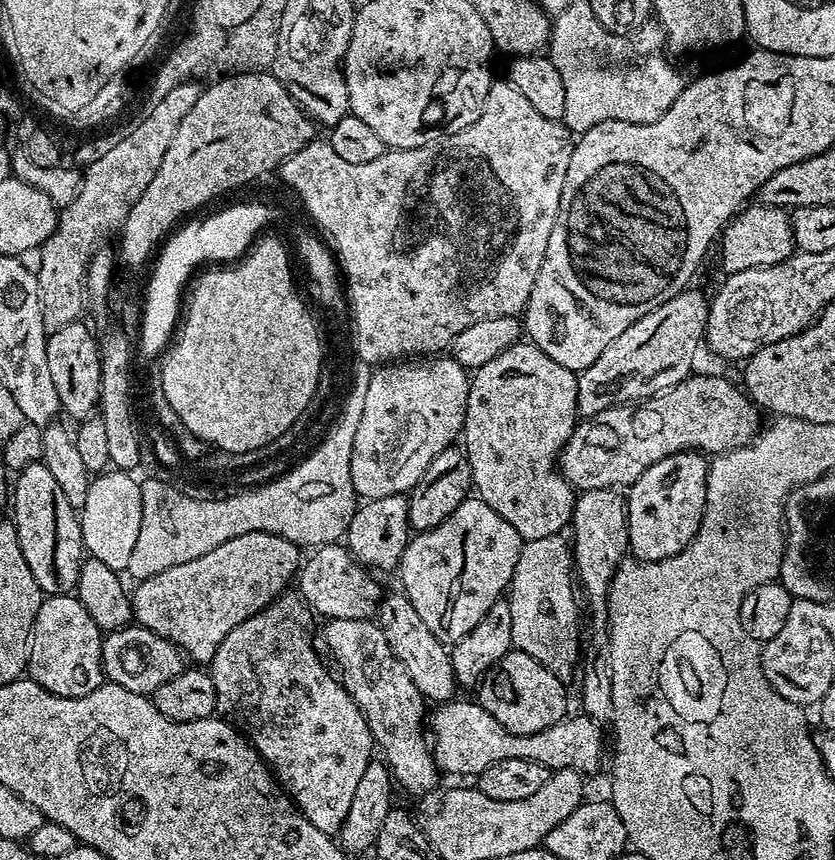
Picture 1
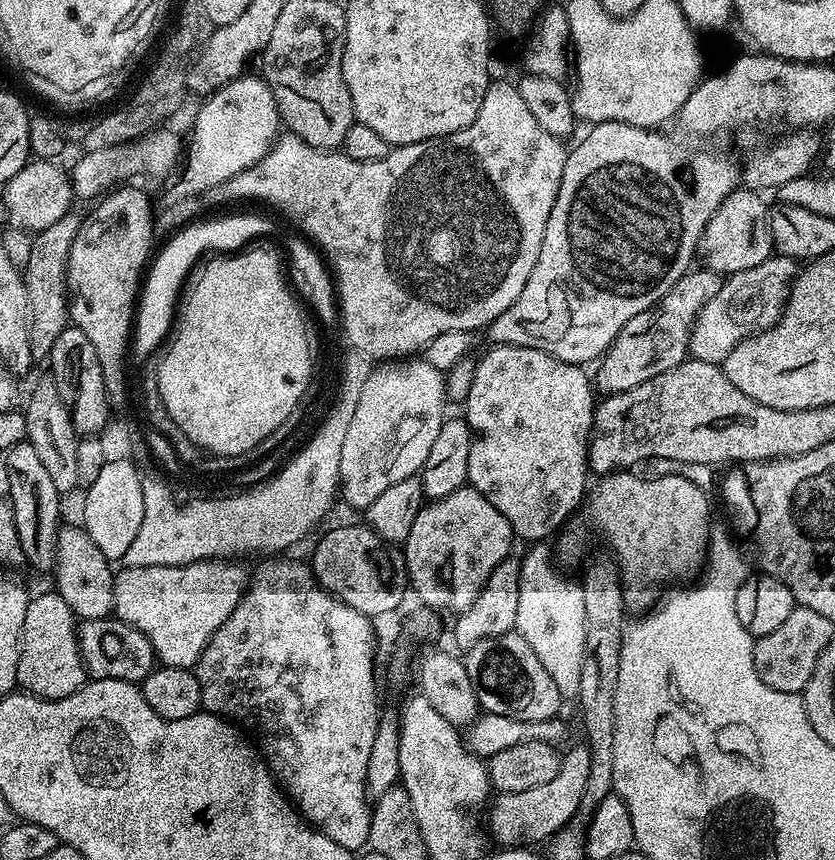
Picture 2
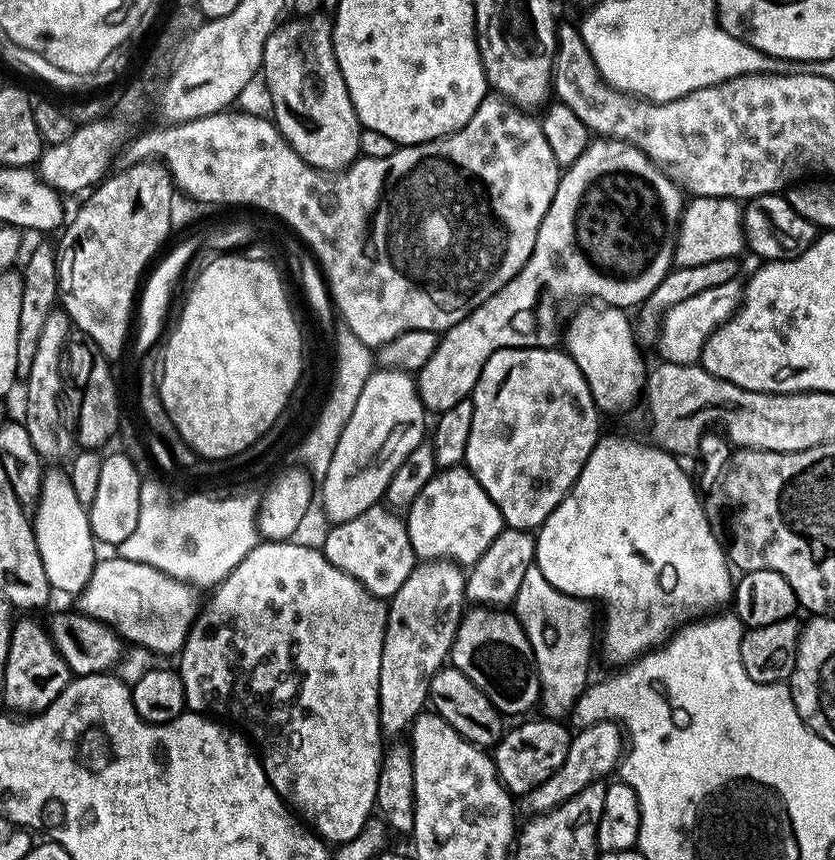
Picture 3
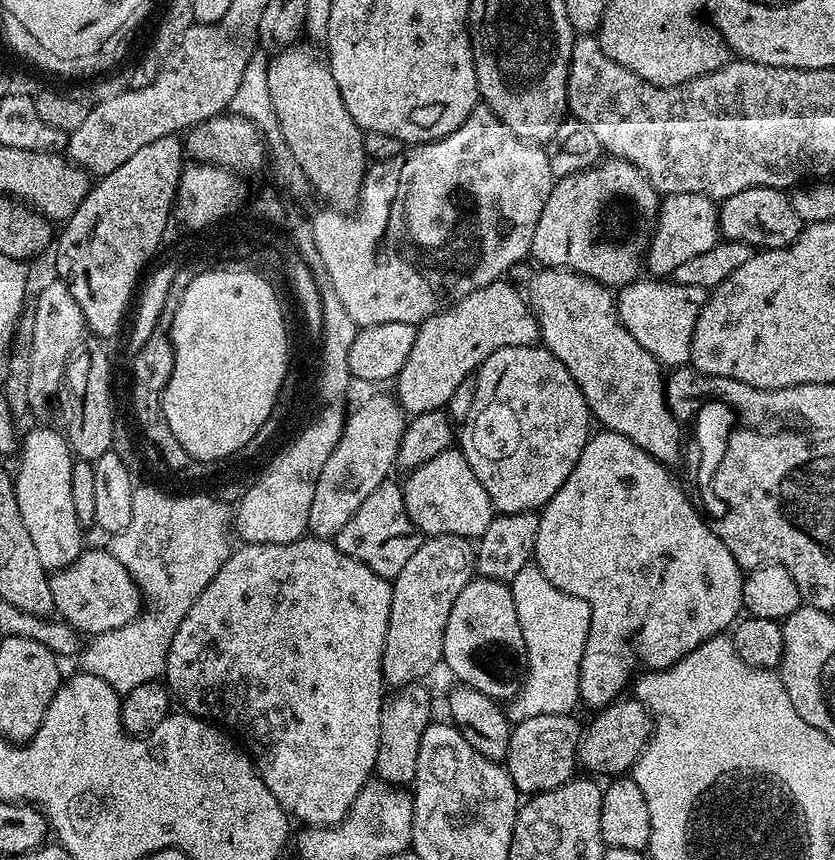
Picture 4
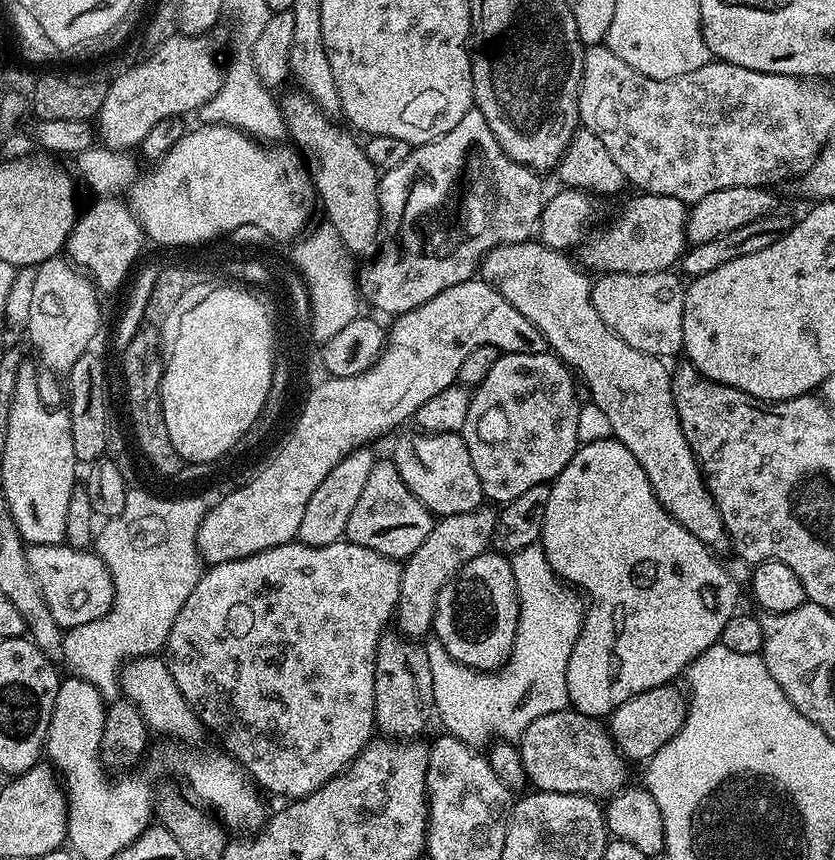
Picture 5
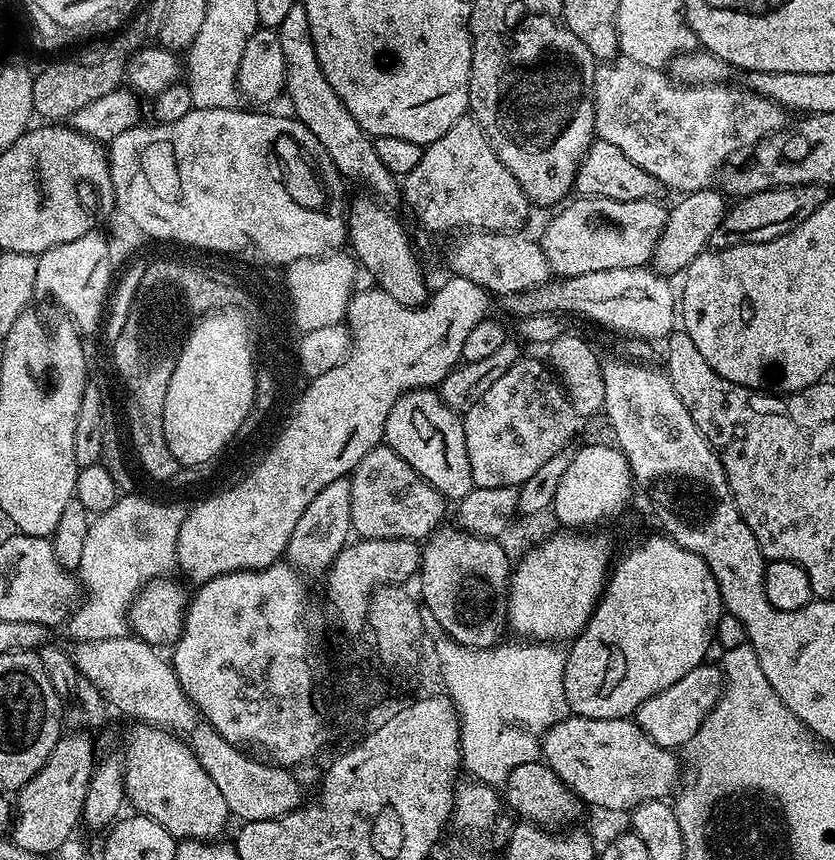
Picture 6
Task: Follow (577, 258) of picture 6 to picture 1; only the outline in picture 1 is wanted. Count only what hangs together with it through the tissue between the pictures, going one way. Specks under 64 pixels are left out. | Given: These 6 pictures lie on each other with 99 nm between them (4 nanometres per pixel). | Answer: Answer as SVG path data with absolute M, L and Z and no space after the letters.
M752 202L743 210L736 213L723 232L718 237L718 248L720 244L720 264L725 273L741 272L742 270L754 270L762 266L774 266L786 258L790 258L796 248L796 239L792 233L792 218L785 209L779 206L769 206L759 202Z

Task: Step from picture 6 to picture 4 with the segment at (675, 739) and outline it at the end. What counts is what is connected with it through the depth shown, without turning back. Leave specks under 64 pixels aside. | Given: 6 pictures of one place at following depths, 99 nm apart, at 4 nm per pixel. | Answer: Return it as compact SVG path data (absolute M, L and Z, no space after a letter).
M635 698L617 699L608 705L607 708L601 708L595 713L596 716L592 720L592 725L583 729L580 738L580 747L578 749L578 764L581 769L585 768L585 773L595 774L597 777L608 776L607 778L616 778L621 774L627 773L632 765L636 763L636 759L644 753L648 747L648 737L652 735L653 717L649 716L647 708Z

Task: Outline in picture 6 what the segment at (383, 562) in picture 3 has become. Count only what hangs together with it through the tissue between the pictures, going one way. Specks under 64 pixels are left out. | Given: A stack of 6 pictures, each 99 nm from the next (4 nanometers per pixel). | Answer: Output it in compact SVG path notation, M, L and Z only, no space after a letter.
M381 446L370 450L350 473L351 531L361 540L406 538L423 541L441 527L446 501L430 482L426 482L394 449Z

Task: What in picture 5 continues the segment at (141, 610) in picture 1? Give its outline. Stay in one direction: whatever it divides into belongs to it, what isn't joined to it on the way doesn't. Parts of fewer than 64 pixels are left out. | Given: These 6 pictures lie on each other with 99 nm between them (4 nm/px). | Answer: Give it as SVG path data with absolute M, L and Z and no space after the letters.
M66 542L62 544L30 544L26 548L26 562L30 566L37 583L40 584L42 598L46 598L46 606L50 606L50 614L54 614L54 622L62 629L74 626L86 626L98 618L102 618L110 609L116 595L114 582L110 578L110 570L106 570L106 562L96 555L95 551L86 548L72 548Z

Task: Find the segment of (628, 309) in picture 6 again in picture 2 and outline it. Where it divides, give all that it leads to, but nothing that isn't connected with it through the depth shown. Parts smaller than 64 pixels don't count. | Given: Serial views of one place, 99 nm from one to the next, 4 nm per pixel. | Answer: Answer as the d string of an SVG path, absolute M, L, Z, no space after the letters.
M773 254L766 262L750 270L735 272L733 276L727 277L722 290L718 290L718 294L714 294L714 298L702 306L694 322L688 343L688 356L693 360L723 365L724 359L730 350L734 350L734 346L738 346L738 342L778 323L797 271L797 261L789 256Z

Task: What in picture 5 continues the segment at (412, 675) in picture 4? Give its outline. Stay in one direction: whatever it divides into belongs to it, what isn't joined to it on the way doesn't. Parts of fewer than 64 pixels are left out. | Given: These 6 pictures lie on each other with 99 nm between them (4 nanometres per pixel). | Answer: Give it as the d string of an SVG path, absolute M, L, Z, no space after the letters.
M481 506L466 514L441 516L433 523L426 542L422 542L422 546L403 561L400 602L394 613L394 624L401 628L397 629L405 637L424 638L432 632L438 594L456 576L456 571L470 562L470 558L478 558L478 554L493 547L497 515L495 507Z

